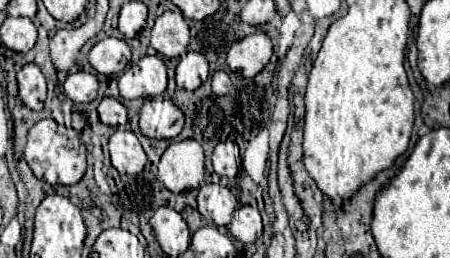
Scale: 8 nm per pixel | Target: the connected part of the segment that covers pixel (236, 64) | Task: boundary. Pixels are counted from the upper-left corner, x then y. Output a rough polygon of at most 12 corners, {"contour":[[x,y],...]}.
{"contour":[[251,34],[231,46],[227,64],[255,78],[273,54],[267,34]]}

